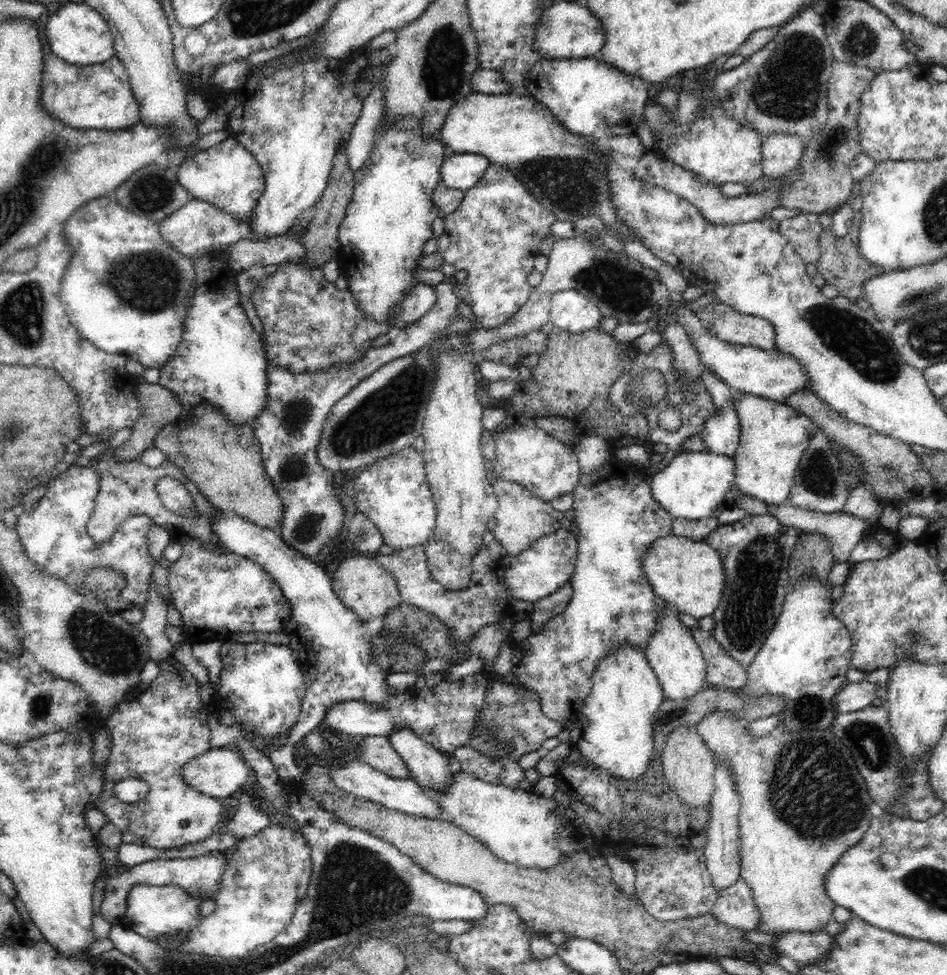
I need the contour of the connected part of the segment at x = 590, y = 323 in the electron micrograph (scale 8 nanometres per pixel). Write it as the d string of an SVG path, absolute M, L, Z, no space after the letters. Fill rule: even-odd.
M576 290L556 293L549 310L554 327L572 334L592 331L602 320L601 310Z

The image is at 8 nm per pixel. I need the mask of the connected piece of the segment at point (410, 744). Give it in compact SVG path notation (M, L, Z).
M407 728L394 730L386 737L422 789L440 792L453 782L457 768L449 754L436 750Z

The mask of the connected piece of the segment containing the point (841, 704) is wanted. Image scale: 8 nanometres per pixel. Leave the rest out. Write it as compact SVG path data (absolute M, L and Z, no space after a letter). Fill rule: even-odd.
M864 679L860 682L849 683L839 690L835 696L835 712L856 712L861 708L872 705L876 698L876 685Z

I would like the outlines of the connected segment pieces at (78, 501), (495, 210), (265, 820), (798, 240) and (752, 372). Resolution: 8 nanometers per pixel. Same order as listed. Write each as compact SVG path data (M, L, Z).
M72 465L60 474L55 473L54 477L47 482L47 490L46 492L44 492L44 495L36 503L34 503L32 507L30 507L30 512L22 512L18 520L16 520L16 526L14 526L14 529L16 529L16 532L20 536L21 544L24 545L24 551L28 553L28 559L30 559L32 563L36 564L36 567L40 567L42 571L46 571L50 573L50 575L54 575L54 577L60 577L62 581L66 581L66 585L70 585L72 589L76 589L76 591L78 591L79 593L84 593L84 595L86 595L86 598L94 600L94 602L99 602L99 598L93 598L93 596L91 596L89 592L88 594L85 594L85 590L83 590L82 587L85 574L94 567L106 567L106 569L114 569L116 571L122 571L122 573L124 573L125 584L124 588L120 590L120 598L124 600L124 602L126 602L126 606L143 608L149 595L150 581L152 580L153 576L153 566L156 564L156 559L154 559L148 551L148 532L150 532L150 528L154 524L154 522L149 516L142 514L129 516L128 518L125 518L123 520L122 524L118 527L118 530L113 534L114 536L112 536L111 540L102 542L100 546L96 545L96 543L94 543L94 540L88 535L87 522L88 520L90 520L92 512L94 512L97 494L99 493L99 486L100 483L98 473L92 466L82 467L79 465Z
M490 164L480 176L476 186L464 192L460 207L450 215L444 215L443 235L437 238L438 250L444 261L456 271L466 272L467 278L459 283L460 298L472 308L483 330L501 328L528 301L533 288L528 283L528 274L534 270L534 260L540 255L543 238L550 235L550 226L556 215L544 208L535 196L504 166Z
M241 789L238 812L234 814L228 824L218 829L218 833L230 833L236 837L236 842L248 838L260 830L270 826L270 816L262 810L253 807L252 800L248 793L250 790Z
M802 213L779 222L779 231L794 245L806 265L816 264L820 259L818 236L822 229L820 217L814 213Z
M682 304L673 307L673 309L678 312L680 325L688 332L688 337L693 341L704 369L719 376L731 390L780 402L797 394L796 392L809 392L808 371L802 367L800 361L776 351L776 348L764 350L743 345L730 345L712 337L712 334L702 326L700 319Z

